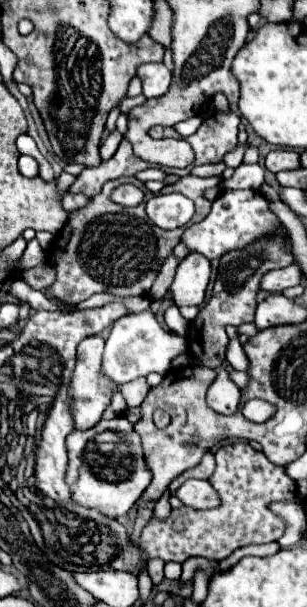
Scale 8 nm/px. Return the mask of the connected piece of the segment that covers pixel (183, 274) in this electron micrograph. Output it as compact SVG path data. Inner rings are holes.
M191 252L181 260L175 280L169 286L171 300L177 306L199 306L205 300L205 290L209 284L211 266L203 254Z

